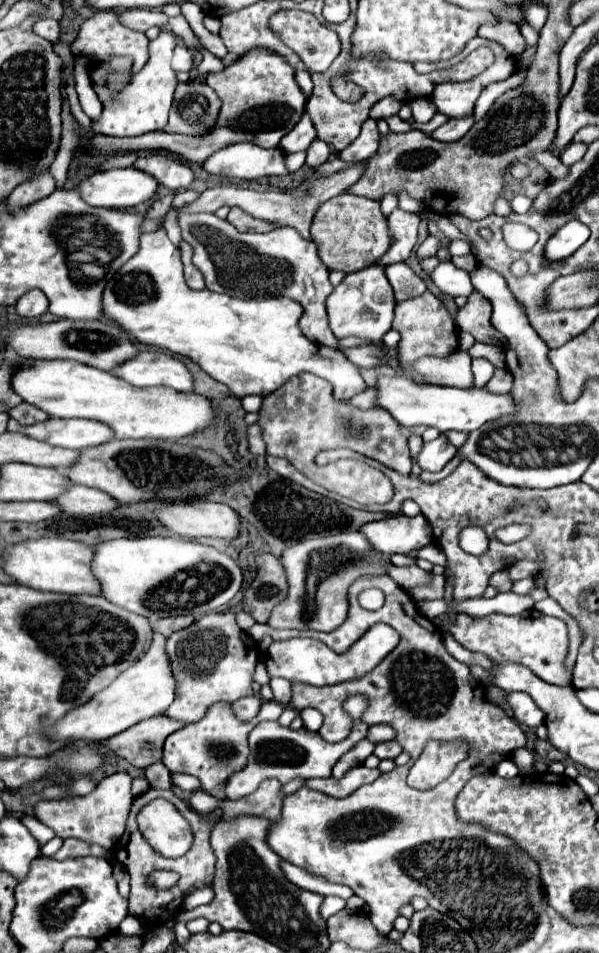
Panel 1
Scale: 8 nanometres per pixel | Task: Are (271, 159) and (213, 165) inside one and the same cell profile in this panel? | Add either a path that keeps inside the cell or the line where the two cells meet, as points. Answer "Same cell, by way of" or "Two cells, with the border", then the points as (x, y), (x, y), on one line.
Same cell, by way of (242, 157)

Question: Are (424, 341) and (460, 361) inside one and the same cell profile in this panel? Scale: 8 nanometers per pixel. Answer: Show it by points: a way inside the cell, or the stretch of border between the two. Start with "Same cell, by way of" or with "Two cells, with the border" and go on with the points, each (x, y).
Two cells, with the border (429, 383), (425, 377), (415, 371), (415, 361), (428, 356), (447, 358), (452, 352), (459, 350)

